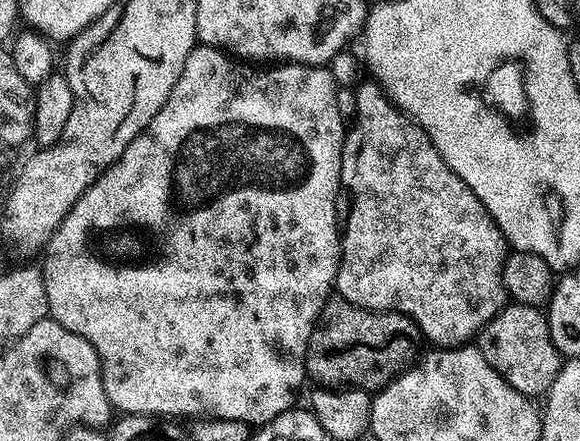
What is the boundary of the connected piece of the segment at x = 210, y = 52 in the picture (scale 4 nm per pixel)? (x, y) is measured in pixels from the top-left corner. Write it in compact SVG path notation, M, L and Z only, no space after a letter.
M197 44L197 45L195 45L195 46L193 46L193 47L192 47L192 51L191 51L191 52L190 52L190 56L186 56L186 68L182 68L182 76L178 76L178 84L174 84L174 92L170 92L170 96L169 96L169 97L168 97L168 99L167 99L167 100L166 100L166 104L162 104L162 108L161 108L161 109L160 109L160 111L159 111L159 112L158 112L158 116L154 116L154 120L150 120L150 124L149 124L149 125L148 125L148 127L147 127L147 128L145 128L145 129L144 129L144 130L143 130L143 132L142 132L142 133L140 133L140 135L139 135L139 136L138 136L138 137L136 137L136 138L135 138L135 140L134 140L134 141L132 141L132 143L130 143L130 144L129 144L129 146L128 146L128 147L127 147L127 148L126 148L126 152L122 152L122 156L121 156L121 157L120 157L120 159L118 159L118 160L117 160L117 162L115 162L115 164L114 164L114 165L113 165L113 166L109 166L109 167L108 167L108 169L107 169L107 170L105 170L105 171L104 171L104 173L103 173L103 174L101 174L101 175L100 175L100 177L99 177L99 178L97 178L97 179L96 179L96 182L95 182L95 183L94 183L94 184L90 184L90 188L86 188L86 192L85 192L85 193L84 193L84 194L83 194L83 196L82 196L82 197L80 197L80 199L78 199L78 200L77 200L77 202L76 202L76 203L75 203L75 204L74 204L74 208L70 208L70 212L69 212L69 213L68 213L68 215L67 215L67 216L65 216L65 218L64 218L64 219L63 219L63 220L62 220L62 224L61 224L61 225L60 225L60 226L59 226L59 227L58 227L58 228L57 228L57 230L55 230L55 232L54 232L54 233L52 233L52 236L51 236L51 238L49 238L49 239L48 239L48 241L47 241L47 243L46 243L46 249L45 249L45 250L44 250L44 251L43 251L43 253L44 253L44 252L45 252L45 254L44 254L44 264L43 264L43 263L42 263L42 271L43 271L43 276L44 276L44 280L45 280L45 286L46 286L46 295L47 295L47 299L48 299L48 301L49 301L49 310L48 310L48 313L49 313L49 315L50 315L50 317L51 317L51 318L53 318L53 319L54 319L54 321L56 321L56 322L57 322L57 323L58 323L58 324L62 324L62 328L70 328L70 332L78 332L78 336L82 336L82 337L83 337L83 338L85 338L85 339L86 339L86 340L90 340L90 344L91 344L91 345L92 345L92 346L93 346L93 348L94 348L94 349L95 349L95 350L96 350L96 351L97 351L97 352L98 352L98 356L99 356L99 357L100 357L100 364L101 364L101 366L103 366L103 368L104 368L104 387L105 387L105 388L106 388L106 394L107 394L107 396L108 396L108 398L109 398L109 400L110 400L110 401L112 401L112 404L113 404L113 407L115 407L115 409L116 409L116 410L117 410L117 411L120 411L120 412L123 412L123 413L124 413L124 414L125 414L125 415L136 415L136 414L146 414L146 415L155 415L155 416L167 416L167 417L168 417L168 418L169 418L169 419L172 419L172 420L183 420L183 419L182 419L182 418L188 418L188 419L187 419L187 420L215 420L215 419L217 419L217 418L225 418L225 419L226 419L226 420L242 420L242 421L243 421L243 422L246 422L246 423L249 423L249 424L263 424L263 423L267 423L267 422L270 422L270 421L272 421L272 420L274 420L274 418L275 418L275 417L276 417L276 416L278 416L278 415L279 415L279 414L280 414L280 413L282 413L282 412L286 412L286 411L287 411L287 410L290 410L290 409L293 409L293 407L295 407L295 406L296 406L296 405L297 405L297 402L296 402L296 393L298 393L298 392L299 392L299 390L300 390L300 385L302 385L302 384L303 384L303 382L306 382L306 371L305 371L305 368L304 368L304 361L305 361L305 360L306 360L306 348L307 348L307 347L308 347L308 341L309 341L309 340L310 340L310 336L311 336L311 335L312 335L312 327L313 327L313 326L315 326L315 325L316 325L316 317L318 317L318 315L320 315L320 313L321 313L321 312L322 312L322 308L323 308L323 307L324 307L324 305L326 305L326 303L328 303L328 300L329 300L329 297L330 297L330 295L331 295L331 294L332 294L332 293L333 293L333 290L334 290L334 287L335 287L335 285L336 285L336 273L337 273L337 272L338 272L338 268L339 268L339 267L340 267L340 231L341 231L341 227L340 227L340 226L339 226L339 225L338 225L338 210L337 210L337 214L336 214L336 198L337 198L337 202L338 202L338 195L339 195L339 194L340 194L340 193L341 193L341 188L340 188L340 173L341 173L341 172L342 172L342 148L343 148L343 147L344 147L344 135L345 135L345 133L346 133L346 118L343 118L343 116L342 116L342 115L340 115L340 102L339 102L339 100L338 100L338 99L336 99L336 91L338 91L338 85L337 85L337 83L336 83L336 81L335 81L335 79L333 79L333 78L332 78L332 74L331 74L331 72L330 72L330 70L329 70L329 69L328 69L328 68L325 68L325 67L324 67L324 66L302 66L302 65L299 65L299 64L276 64L276 65L273 65L273 66L276 66L276 67L274 67L274 68L273 68L273 70L264 70L264 69L268 69L268 68L257 68L257 67L256 67L256 66L255 66L255 65L252 65L252 64L245 64L245 63L244 63L244 62L243 62L243 61L240 61L240 60L237 60L237 59L236 59L236 58L235 58L235 57L233 57L233 55L231 55L231 54L229 54L229 53L227 53L227 52L225 52L225 51L222 51L222 50L218 50L218 49L216 49L216 47L214 47L214 46L205 46L205 45L203 45L203 44Z

